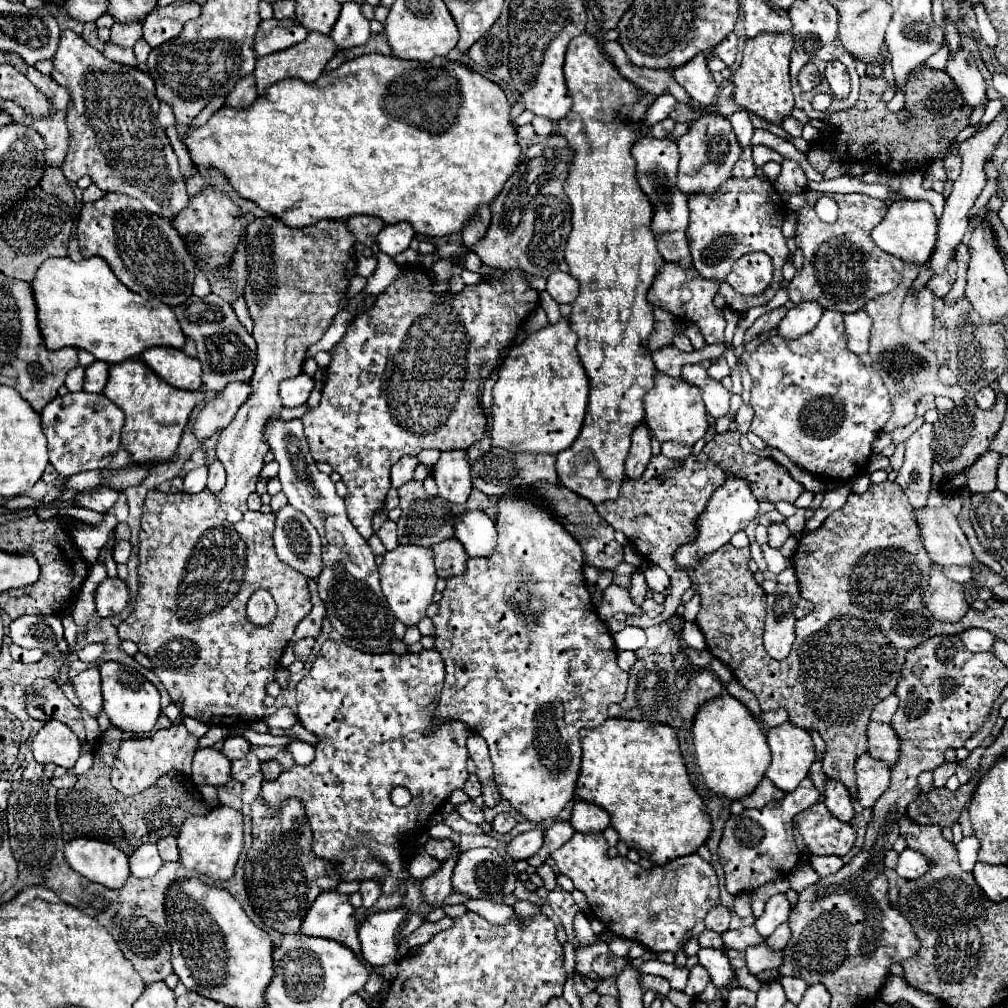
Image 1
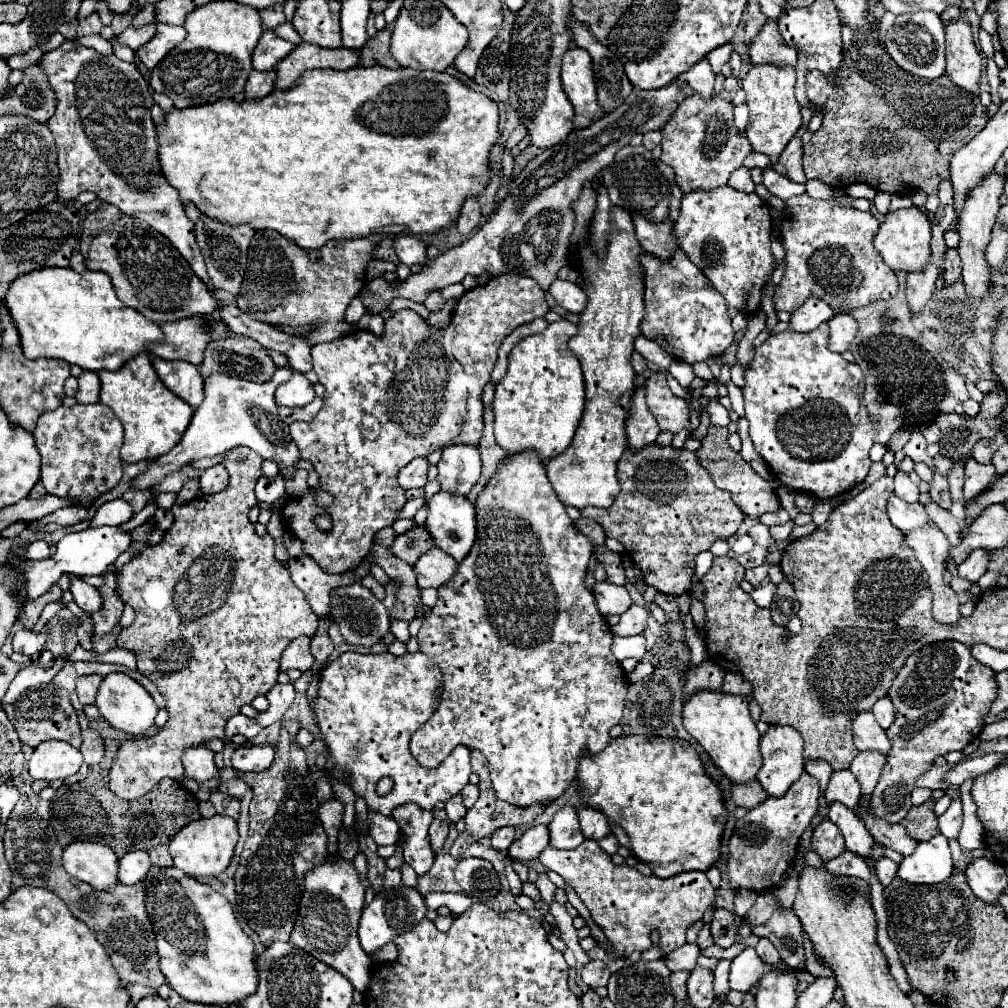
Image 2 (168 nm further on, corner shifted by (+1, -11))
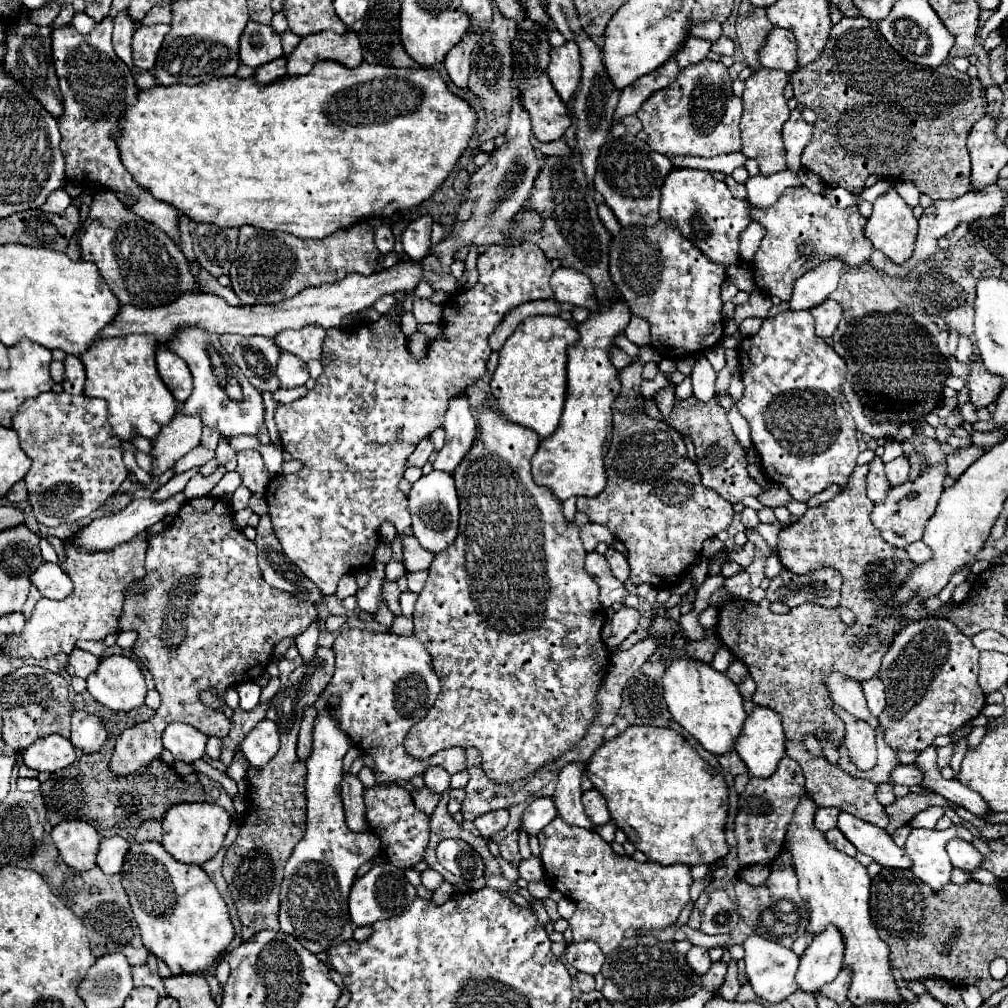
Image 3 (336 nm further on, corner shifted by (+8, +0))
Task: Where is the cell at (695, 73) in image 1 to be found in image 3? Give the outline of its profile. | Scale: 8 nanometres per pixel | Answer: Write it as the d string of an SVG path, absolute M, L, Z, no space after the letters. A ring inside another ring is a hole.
M689 36L689 40L685 42L685 48L681 48L681 52L677 52L677 56L675 56L679 68L687 68L689 64L697 64L697 62L705 60L709 50L711 50L709 40Z

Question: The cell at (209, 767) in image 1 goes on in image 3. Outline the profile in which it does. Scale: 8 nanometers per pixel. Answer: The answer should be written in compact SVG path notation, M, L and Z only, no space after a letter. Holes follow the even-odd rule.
M185 722L169 724L161 740L163 740L163 746L175 756L175 760L181 760L187 764L193 760L199 760L205 754L207 736Z

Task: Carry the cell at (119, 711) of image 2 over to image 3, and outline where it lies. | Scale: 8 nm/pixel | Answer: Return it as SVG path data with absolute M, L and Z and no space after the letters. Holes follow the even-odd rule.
M107 656L87 678L89 694L111 710L133 710L143 704L147 688L143 674L129 656Z

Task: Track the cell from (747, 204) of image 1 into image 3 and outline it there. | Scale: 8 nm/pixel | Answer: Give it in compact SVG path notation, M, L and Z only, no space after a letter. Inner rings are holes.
M673 168L661 188L659 214L663 220L669 220L673 226L677 226L681 234L701 248L713 262L723 266L739 264L739 234L751 222L749 202L733 198L727 184L713 180L711 172Z

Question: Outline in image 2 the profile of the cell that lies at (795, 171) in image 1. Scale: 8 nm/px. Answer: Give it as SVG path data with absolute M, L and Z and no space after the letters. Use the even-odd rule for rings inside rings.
M792 137L792 141L782 151L774 171L788 177L794 183L806 183L806 175L802 171L802 141L800 137Z

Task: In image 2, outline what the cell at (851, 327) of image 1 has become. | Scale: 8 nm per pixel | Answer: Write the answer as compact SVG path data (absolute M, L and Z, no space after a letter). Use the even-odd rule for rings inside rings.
M842 313L842 315L834 315L830 321L830 351L836 351L836 353L844 353L850 349L854 337L856 337L856 319L852 319L852 315L848 313Z

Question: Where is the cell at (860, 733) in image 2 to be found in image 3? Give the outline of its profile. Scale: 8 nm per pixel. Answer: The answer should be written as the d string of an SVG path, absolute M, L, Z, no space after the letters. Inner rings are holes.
M831 672L831 674L825 676L825 682L827 682L827 692L829 692L829 696L831 696L831 700L835 704L845 708L855 718L865 720L873 728L879 726L877 718L867 708L863 688L861 688L859 680L853 680L853 678L849 678L849 676L841 674L841 672Z

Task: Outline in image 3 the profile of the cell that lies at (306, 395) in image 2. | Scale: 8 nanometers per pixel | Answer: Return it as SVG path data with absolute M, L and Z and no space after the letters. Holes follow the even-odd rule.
M281 352L277 362L277 376L281 380L281 388L297 388L309 380L309 370L305 360L297 360L291 352Z

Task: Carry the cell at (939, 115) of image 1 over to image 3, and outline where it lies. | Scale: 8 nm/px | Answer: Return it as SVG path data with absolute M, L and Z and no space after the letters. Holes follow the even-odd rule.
M863 16L859 18L843 18L841 22L837 22L831 28L829 40L821 52L821 56L817 60L813 60L813 64L807 64L805 68L799 68L793 76L791 76L791 84L795 90L795 98L805 104L807 108L817 112L817 122L815 132L813 132L813 140L805 146L803 154L801 154L801 164L803 168L815 172L817 176L821 176L821 180L831 186L831 188L847 188L849 192L857 192L861 194L861 188L865 184L865 180L871 174L877 176L891 176L893 180L909 180L913 182L921 194L931 196L931 200L953 200L957 196L963 196L965 192L969 192L969 176L971 176L971 160L969 160L969 152L967 152L967 136L969 130L973 128L973 124L987 112L987 100L977 100L977 95L981 92L982 86L978 79L967 76L965 72L955 70L951 64L941 64L937 68L925 68L919 64L913 64L909 60L905 60L899 52L895 52L887 40L881 36L877 22L865 20Z

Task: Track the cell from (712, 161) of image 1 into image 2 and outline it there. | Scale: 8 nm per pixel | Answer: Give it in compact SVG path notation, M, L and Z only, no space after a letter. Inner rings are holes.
M690 95L686 97L680 107L676 109L676 113L672 115L672 119L664 125L662 129L662 161L666 165L670 165L676 173L676 183L680 185L680 189L684 193L692 193L696 189L716 189L728 183L728 177L732 175L732 171L736 171L742 161L746 159L746 155L752 153L752 145L748 143L748 139L744 135L738 135L736 127L734 127L734 117L732 117L732 105L728 99L722 99L718 95L712 95L712 99L702 99L700 95Z

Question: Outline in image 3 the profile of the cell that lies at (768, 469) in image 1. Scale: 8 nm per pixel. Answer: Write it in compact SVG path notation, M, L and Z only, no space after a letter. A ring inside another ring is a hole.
M695 396L687 400L679 400L679 404L673 406L671 416L663 420L693 442L695 454L697 454L695 464L699 466L701 484L705 488L715 490L719 496L723 496L731 504L737 504L745 496L759 496L763 492L763 488L749 476L745 448L739 444L737 436L731 430L731 424L727 420L727 410L719 406L717 400L709 400L709 404L697 400Z

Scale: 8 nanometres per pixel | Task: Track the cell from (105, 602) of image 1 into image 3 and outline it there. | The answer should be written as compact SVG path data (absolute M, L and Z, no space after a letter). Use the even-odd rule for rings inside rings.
M43 562L37 568L37 572L33 572L31 584L39 588L41 596L51 600L63 600L73 592L71 578L57 564L47 564L47 562Z

